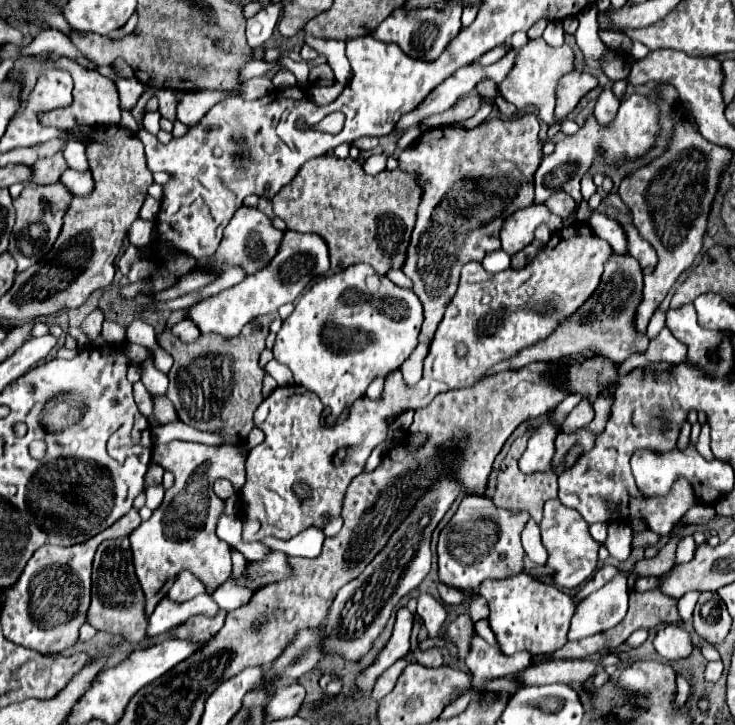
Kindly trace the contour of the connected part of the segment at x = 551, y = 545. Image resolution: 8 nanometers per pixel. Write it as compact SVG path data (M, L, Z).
M551 498L544 504L541 538L543 546L549 552L545 566L553 570L553 580L557 586L575 588L597 570L597 552L603 544L593 540L593 536L589 534L589 524L583 522L583 516L577 510L563 506L559 498Z

